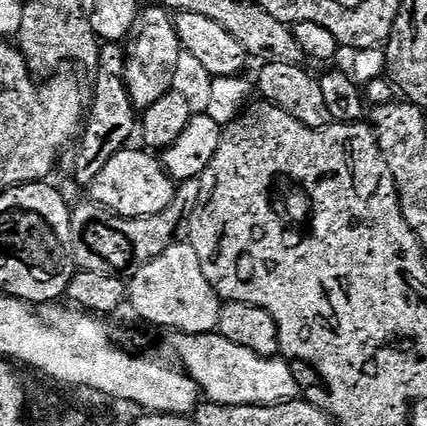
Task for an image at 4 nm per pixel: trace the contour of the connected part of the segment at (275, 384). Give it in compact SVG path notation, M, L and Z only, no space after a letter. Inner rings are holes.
M216 332L182 334L176 340L184 373L210 402L224 406L274 406L276 402L292 402L298 397L297 378L289 367L292 365L280 357L263 358L249 348L231 344L231 340Z

